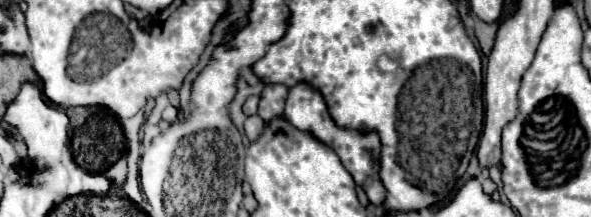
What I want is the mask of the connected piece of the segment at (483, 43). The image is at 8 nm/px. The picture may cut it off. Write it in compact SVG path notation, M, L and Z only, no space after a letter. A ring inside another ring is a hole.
M481 19L475 21L475 37L479 41L479 47L485 55L491 53L493 49L493 43L495 43L495 33L497 33L497 27L501 25L501 21L493 23L493 25L485 25Z

